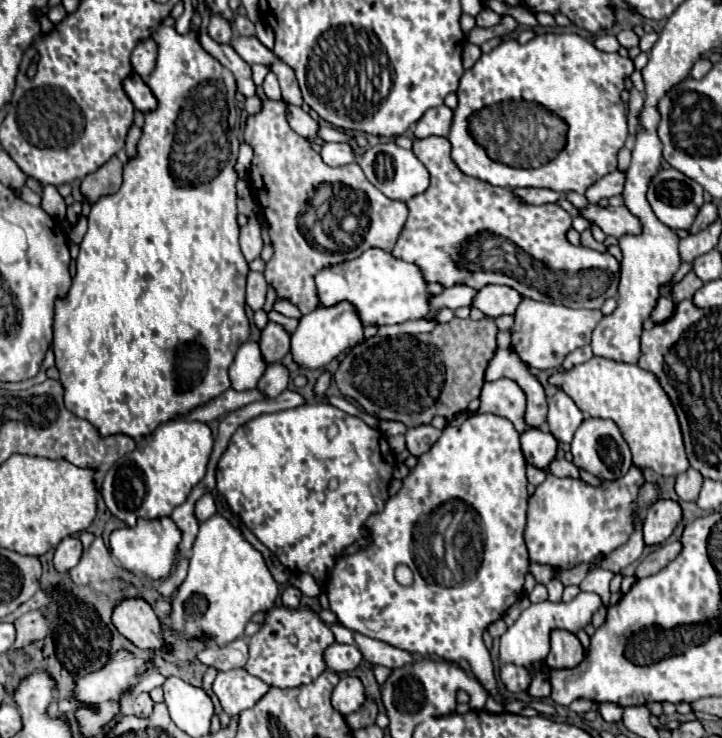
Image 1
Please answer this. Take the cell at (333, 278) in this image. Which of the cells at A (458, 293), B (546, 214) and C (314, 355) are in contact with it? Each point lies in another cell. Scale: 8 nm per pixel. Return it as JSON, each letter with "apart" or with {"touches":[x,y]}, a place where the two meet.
{"A":{"touches":[428,302]},"B":{"touches":[412,264]},"C":{"touches":[351,305]}}

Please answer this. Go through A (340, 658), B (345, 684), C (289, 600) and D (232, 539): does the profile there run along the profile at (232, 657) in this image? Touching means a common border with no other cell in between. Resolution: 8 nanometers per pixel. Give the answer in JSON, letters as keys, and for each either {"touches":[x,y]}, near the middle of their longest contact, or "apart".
{"A":"apart","B":"apart","C":"apart","D":{"touches":[217,645]}}

